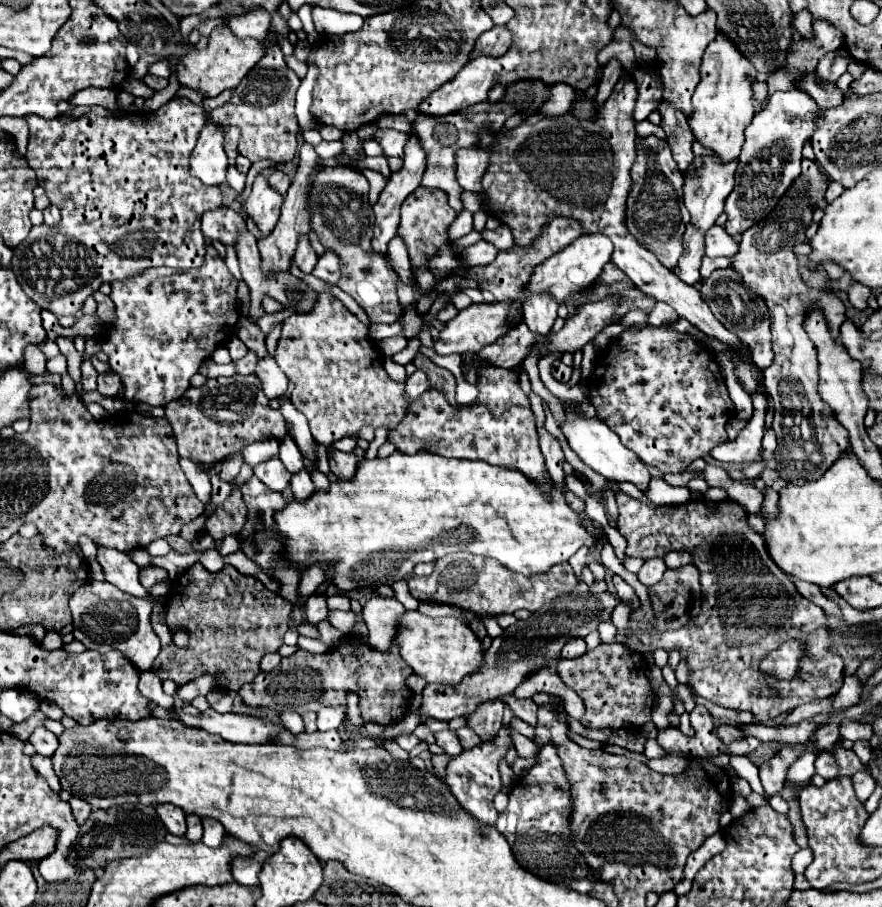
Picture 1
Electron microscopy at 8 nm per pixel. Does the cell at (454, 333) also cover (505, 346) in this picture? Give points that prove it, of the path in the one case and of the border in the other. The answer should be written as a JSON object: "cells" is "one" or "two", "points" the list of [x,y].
{"cells":"two","points":[[478,353],[486,345],[489,345],[490,343],[494,344],[500,337],[506,336],[514,328],[515,325]]}

